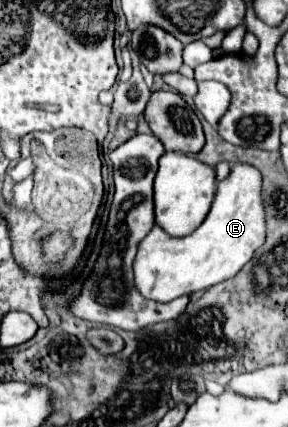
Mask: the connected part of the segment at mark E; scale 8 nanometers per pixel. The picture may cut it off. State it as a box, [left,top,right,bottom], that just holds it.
[133,162,265,302]

